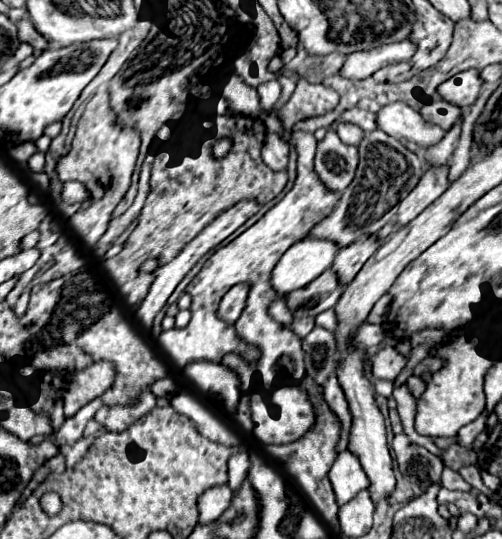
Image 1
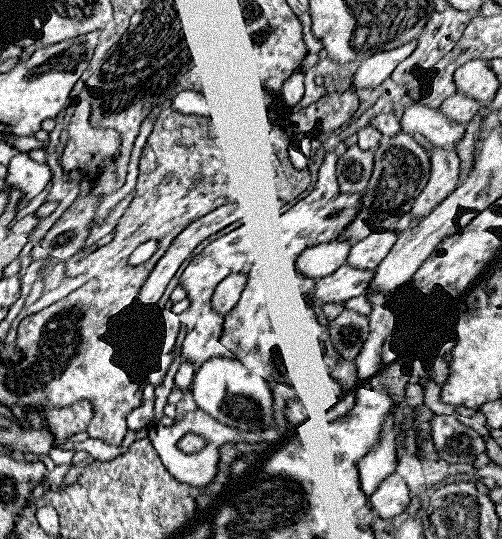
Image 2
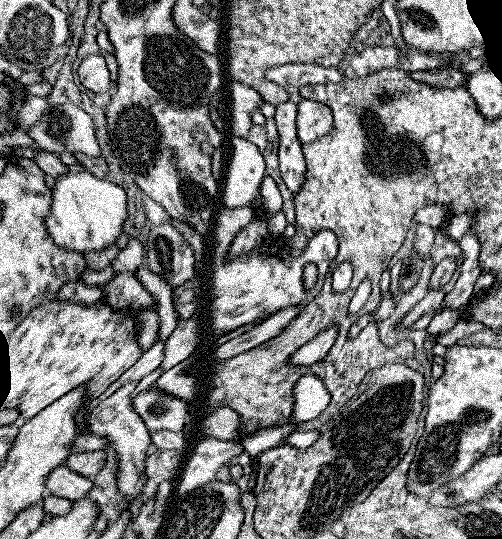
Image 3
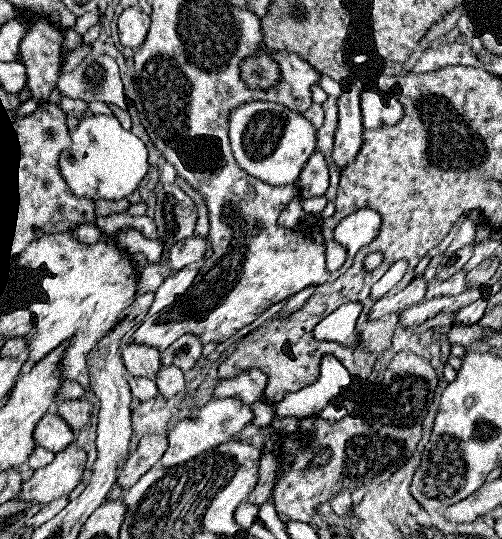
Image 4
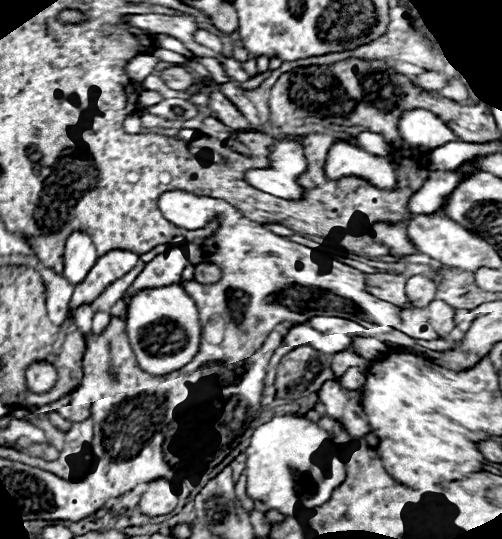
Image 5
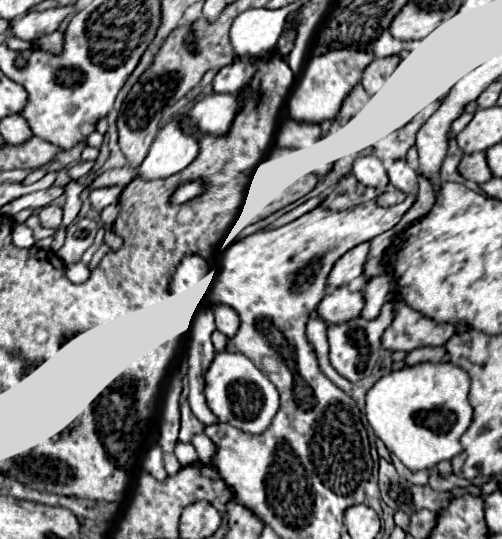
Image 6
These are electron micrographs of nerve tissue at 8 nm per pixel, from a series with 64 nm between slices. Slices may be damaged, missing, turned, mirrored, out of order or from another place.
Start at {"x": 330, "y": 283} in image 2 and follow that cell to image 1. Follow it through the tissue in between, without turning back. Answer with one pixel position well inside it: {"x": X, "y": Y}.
{"x": 322, "y": 295}

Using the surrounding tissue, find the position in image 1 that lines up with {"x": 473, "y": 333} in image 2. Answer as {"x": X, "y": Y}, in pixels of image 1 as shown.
{"x": 455, "y": 359}

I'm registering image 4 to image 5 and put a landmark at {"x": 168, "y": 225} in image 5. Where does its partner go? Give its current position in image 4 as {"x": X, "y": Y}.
{"x": 344, "y": 208}

